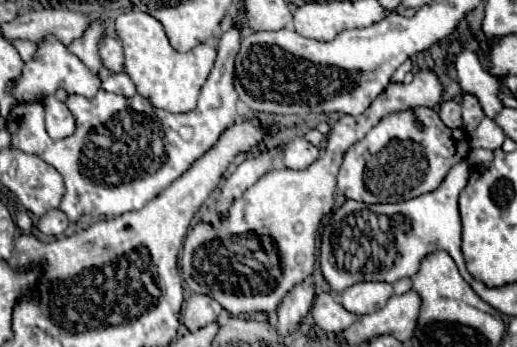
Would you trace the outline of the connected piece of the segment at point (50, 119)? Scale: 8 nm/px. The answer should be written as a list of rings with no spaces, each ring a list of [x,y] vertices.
[[[47,97],[43,105],[45,105],[45,125],[51,139],[65,139],[75,133],[75,117],[65,103],[57,101],[55,97]]]

